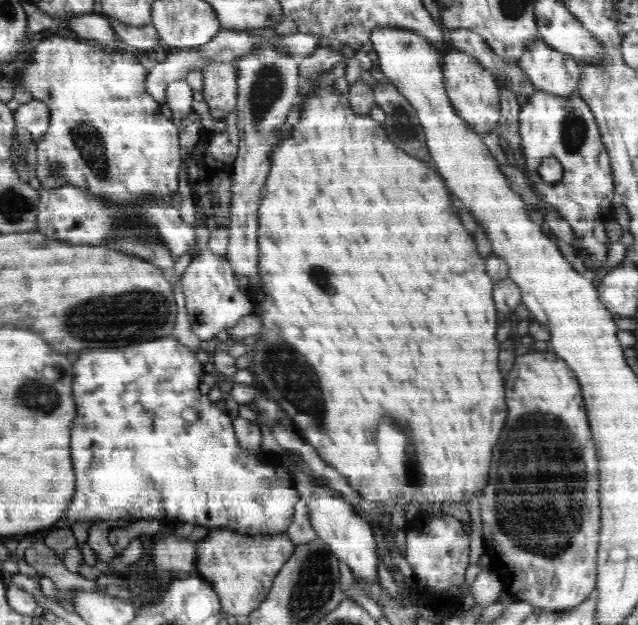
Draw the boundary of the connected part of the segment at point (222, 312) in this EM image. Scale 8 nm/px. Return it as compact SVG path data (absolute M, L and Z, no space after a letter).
M210 248L192 256L180 281L191 329L200 340L210 340L218 331L232 329L241 317L253 311L253 303L236 283L230 262L225 256L214 254Z

